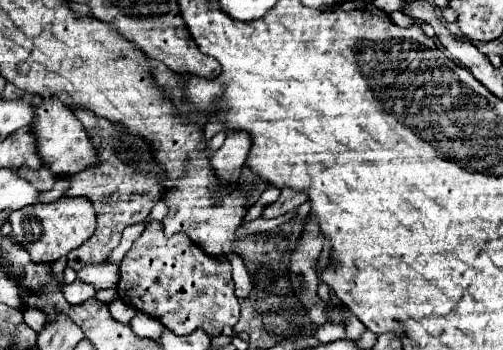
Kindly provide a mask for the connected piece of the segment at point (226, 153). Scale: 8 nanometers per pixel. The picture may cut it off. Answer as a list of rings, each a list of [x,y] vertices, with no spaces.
[[[229,131],[221,149],[211,155],[211,165],[219,179],[237,181],[251,149],[251,137],[245,131]]]

